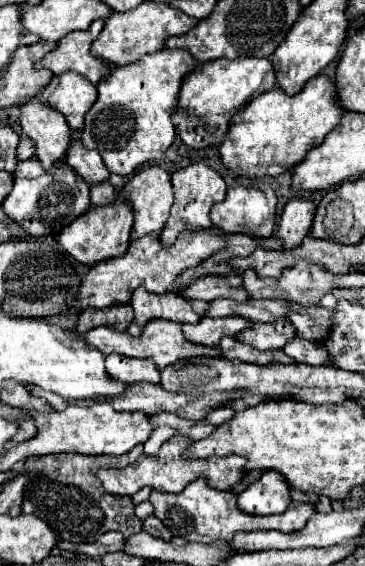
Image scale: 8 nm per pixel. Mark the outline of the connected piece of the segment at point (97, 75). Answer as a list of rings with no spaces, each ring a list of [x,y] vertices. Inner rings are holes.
[[[95,20],[91,28],[71,32],[63,40],[57,42],[57,48],[47,52],[39,66],[49,68],[53,74],[63,74],[67,70],[75,70],[81,76],[89,78],[89,82],[99,84],[101,78],[105,78],[111,72],[111,64],[105,60],[99,60],[91,54],[91,44],[99,36],[103,28],[103,20]]]

